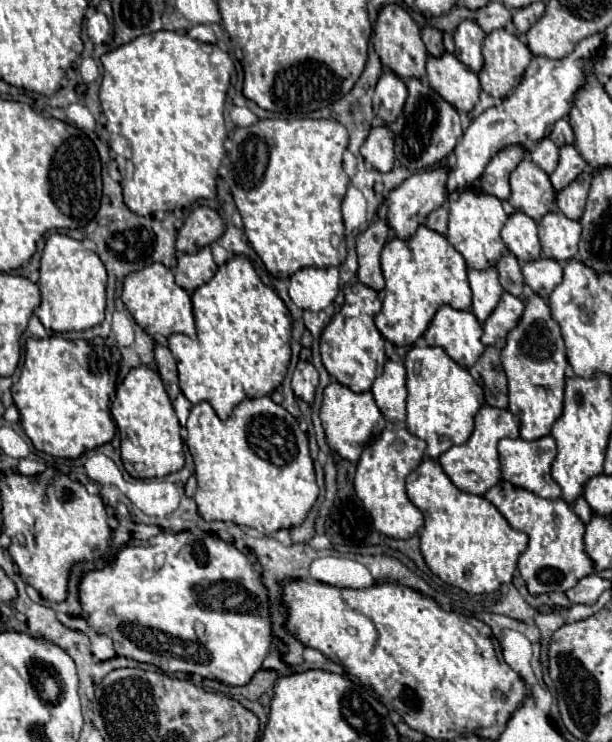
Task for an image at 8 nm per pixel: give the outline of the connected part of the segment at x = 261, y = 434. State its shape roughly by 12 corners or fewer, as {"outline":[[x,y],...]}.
{"outline":[[269,396],[191,408],[205,520],[265,536],[319,496],[307,434]]}

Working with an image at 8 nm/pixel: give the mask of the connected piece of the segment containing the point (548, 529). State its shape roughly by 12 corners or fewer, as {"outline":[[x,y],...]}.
{"outline":[[507,480],[485,498],[529,536],[531,594],[565,592],[595,570],[585,524],[565,500]]}

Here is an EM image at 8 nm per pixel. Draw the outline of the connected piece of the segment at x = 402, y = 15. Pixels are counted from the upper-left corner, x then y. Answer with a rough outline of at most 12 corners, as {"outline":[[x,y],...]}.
{"outline":[[399,4],[375,20],[377,52],[399,78],[423,78],[421,30]]}

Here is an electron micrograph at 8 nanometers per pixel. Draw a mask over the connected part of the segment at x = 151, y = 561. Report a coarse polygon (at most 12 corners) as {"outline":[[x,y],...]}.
{"outline":[[129,540],[79,580],[117,656],[243,686],[273,642],[247,556]]}

